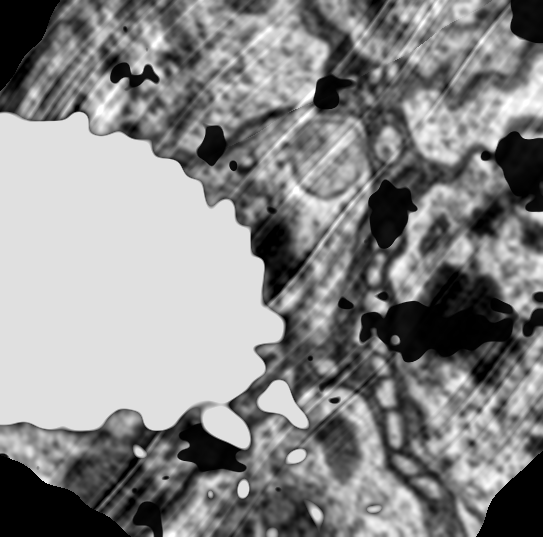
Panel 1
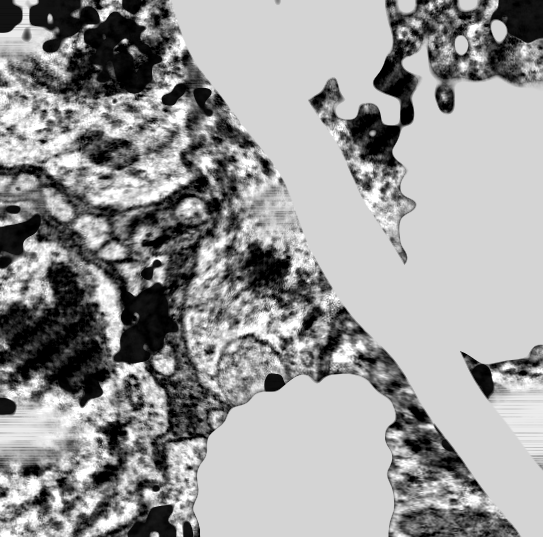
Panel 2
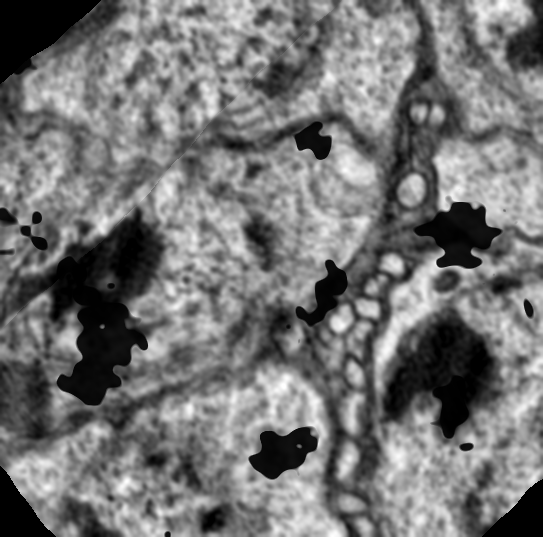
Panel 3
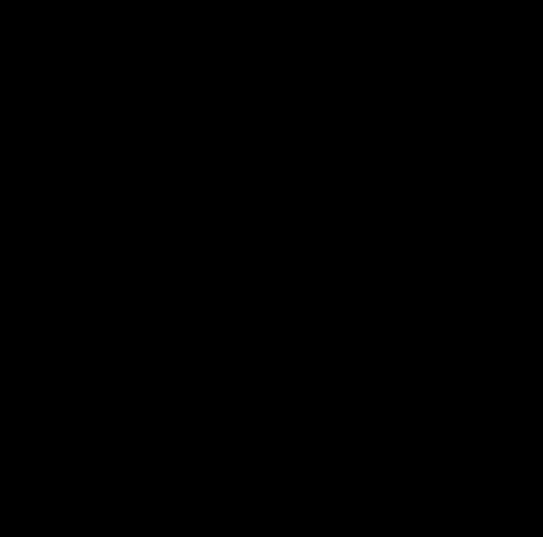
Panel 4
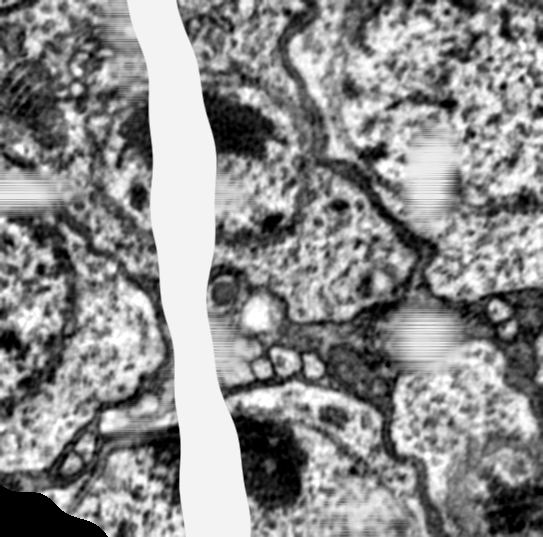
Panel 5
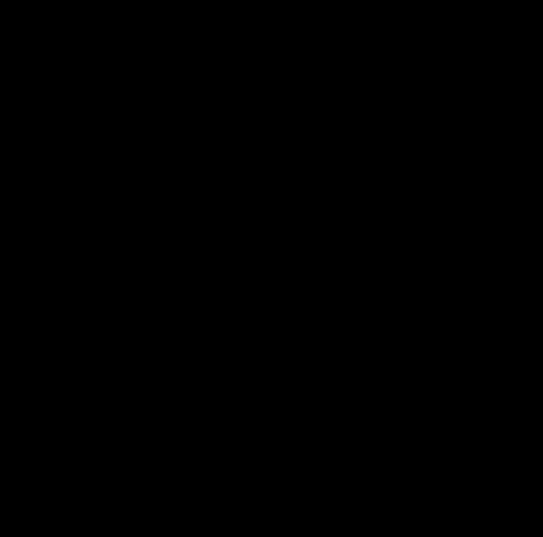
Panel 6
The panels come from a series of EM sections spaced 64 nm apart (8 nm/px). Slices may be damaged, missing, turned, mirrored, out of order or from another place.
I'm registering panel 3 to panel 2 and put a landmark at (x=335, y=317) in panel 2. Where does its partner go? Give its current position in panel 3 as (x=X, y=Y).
(x=244, y=145)

